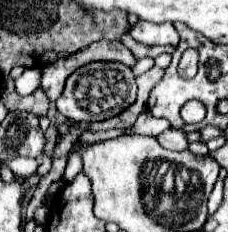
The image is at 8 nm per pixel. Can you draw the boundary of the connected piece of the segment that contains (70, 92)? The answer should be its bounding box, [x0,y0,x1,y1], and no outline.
[55,61,137,121]

